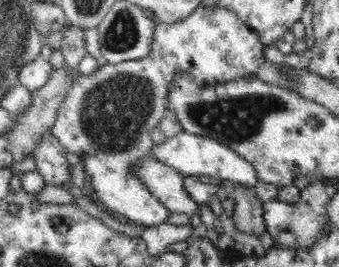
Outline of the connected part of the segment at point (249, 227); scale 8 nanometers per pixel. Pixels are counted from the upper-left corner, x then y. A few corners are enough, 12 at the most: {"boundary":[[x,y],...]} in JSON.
{"boundary":[[235,183],[231,216],[238,232],[260,238],[263,203],[254,188]]}

